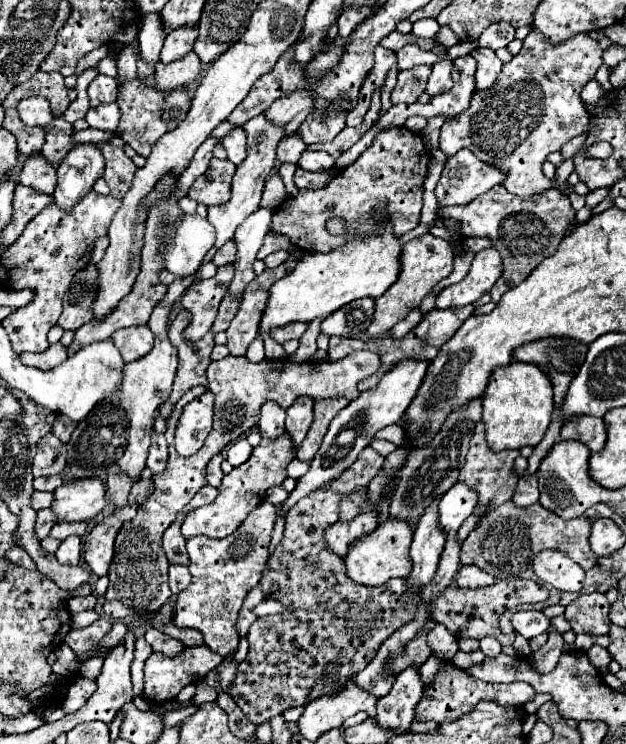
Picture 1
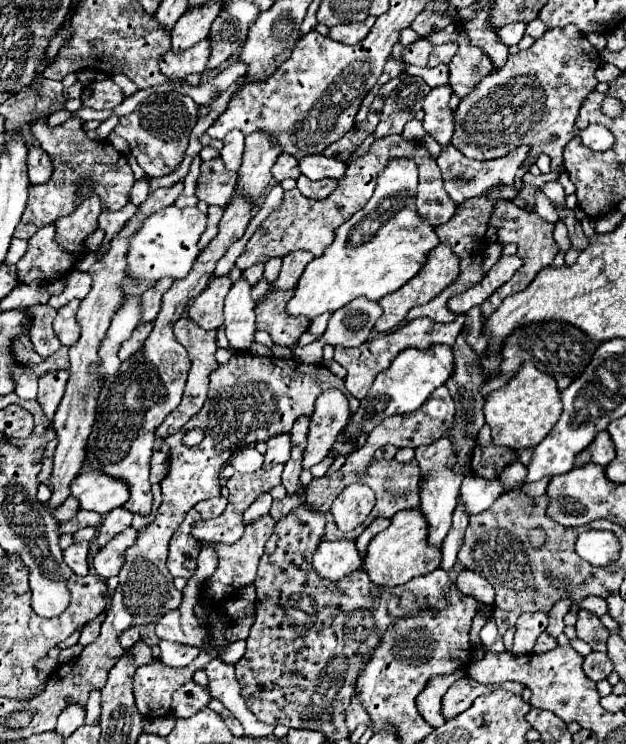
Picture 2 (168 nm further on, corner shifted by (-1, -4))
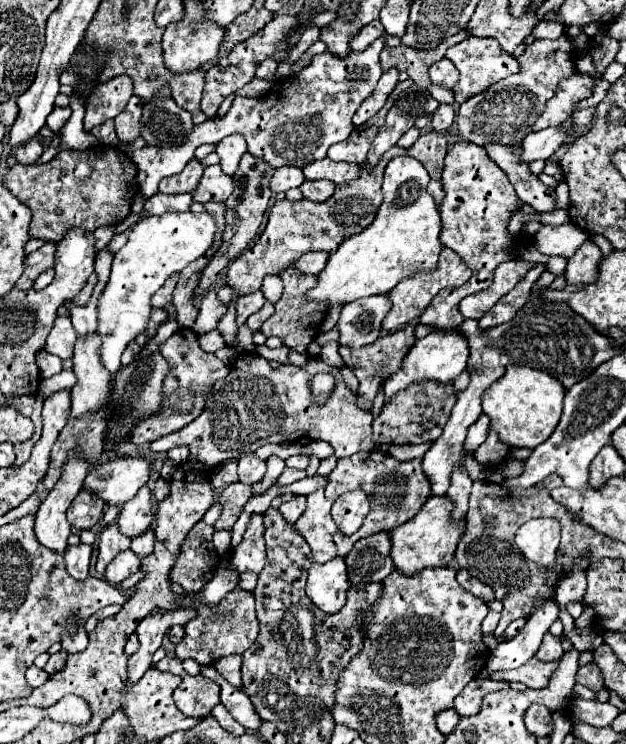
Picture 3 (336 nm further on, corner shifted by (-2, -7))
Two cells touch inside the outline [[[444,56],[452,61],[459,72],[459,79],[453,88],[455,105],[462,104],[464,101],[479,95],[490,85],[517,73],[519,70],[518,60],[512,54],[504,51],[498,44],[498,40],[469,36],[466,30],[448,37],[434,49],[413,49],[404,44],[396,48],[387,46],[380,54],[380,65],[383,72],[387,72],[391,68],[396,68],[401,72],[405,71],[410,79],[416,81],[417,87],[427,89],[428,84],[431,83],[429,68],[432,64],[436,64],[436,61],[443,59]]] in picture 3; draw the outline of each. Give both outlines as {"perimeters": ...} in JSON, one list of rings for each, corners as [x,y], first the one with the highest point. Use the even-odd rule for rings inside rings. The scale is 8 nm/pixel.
{"perimeters":[[[[466,30],[454,36],[448,37],[442,41],[434,49],[413,49],[408,45],[400,45],[399,47],[385,47],[380,54],[380,65],[383,72],[388,69],[396,68],[401,72],[406,72],[410,79],[416,81],[417,87],[427,89],[431,83],[429,77],[429,68],[436,61],[440,61],[446,56],[449,47],[455,43],[462,41],[468,37]]],[[[468,36],[449,47],[445,57],[452,61],[459,72],[459,79],[453,88],[455,105],[462,104],[479,95],[490,85],[517,73],[519,70],[518,60],[512,54],[504,51],[498,44],[498,40],[494,40],[494,38]]]]}

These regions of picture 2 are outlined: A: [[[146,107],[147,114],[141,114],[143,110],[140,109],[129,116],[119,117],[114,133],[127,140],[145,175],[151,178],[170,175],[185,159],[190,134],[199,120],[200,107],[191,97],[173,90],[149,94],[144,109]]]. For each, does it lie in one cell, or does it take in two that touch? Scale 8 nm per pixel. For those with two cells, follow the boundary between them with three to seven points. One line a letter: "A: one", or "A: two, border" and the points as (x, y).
A: one

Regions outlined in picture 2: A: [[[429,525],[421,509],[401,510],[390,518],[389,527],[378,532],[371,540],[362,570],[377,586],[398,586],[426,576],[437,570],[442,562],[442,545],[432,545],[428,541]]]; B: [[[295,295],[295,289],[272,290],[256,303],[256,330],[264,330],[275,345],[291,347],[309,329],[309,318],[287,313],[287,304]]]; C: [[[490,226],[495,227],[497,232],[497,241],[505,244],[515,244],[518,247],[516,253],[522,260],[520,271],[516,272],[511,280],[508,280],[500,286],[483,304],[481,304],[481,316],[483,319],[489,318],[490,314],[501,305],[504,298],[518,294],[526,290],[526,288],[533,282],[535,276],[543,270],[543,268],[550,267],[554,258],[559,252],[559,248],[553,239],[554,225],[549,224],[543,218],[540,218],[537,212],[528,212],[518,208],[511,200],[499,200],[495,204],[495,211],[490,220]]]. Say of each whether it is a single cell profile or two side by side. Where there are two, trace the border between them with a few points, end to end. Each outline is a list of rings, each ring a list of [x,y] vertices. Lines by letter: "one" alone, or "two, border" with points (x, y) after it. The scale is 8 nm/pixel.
A: one
B: one
C: one

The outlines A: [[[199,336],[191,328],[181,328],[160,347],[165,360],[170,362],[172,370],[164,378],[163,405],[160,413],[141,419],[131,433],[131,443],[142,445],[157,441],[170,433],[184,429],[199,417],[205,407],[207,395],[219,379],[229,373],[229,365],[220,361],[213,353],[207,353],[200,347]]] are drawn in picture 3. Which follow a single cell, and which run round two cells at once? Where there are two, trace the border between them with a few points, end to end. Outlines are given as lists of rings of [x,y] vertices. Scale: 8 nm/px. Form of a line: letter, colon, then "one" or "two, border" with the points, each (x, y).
A: one

